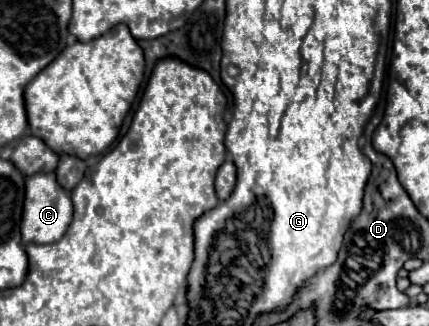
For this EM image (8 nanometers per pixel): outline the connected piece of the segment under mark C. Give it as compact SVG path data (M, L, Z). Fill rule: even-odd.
M37 173L25 179L25 203L23 203L23 215L21 215L21 243L53 243L61 239L65 229L71 223L73 205L69 199L69 193L63 191L57 181L55 173Z

